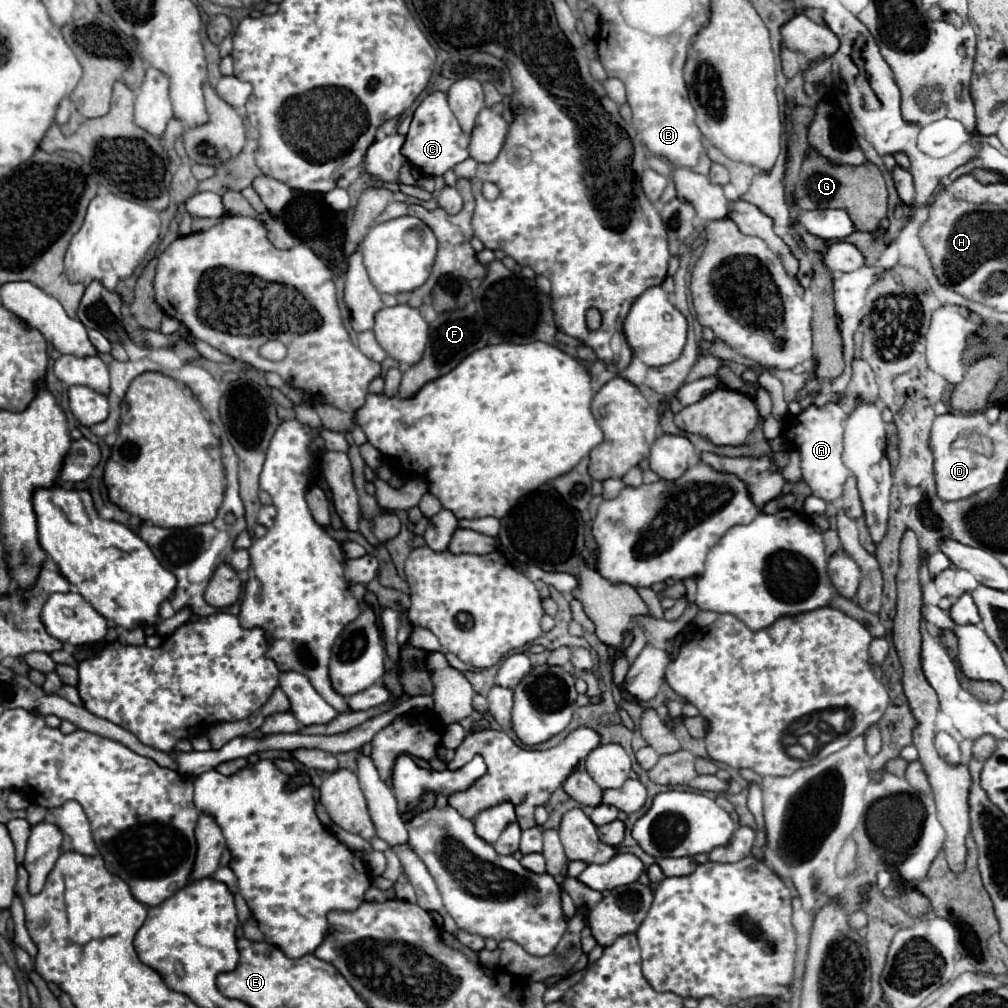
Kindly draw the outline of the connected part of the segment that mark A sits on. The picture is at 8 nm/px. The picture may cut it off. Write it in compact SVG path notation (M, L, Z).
M826 403L824 407L810 405L784 427L784 437L790 443L790 449L796 449L800 453L804 483L812 489L812 495L824 499L826 503L836 501L842 495L842 485L848 477L848 469L842 463L842 433L846 417L848 413L838 403Z

